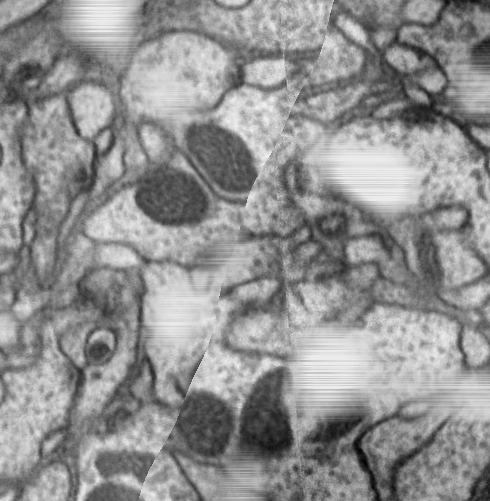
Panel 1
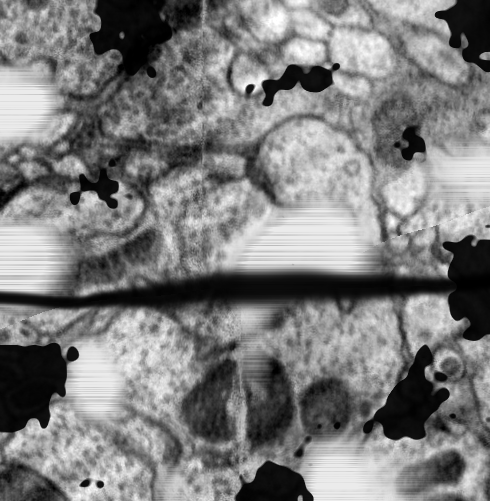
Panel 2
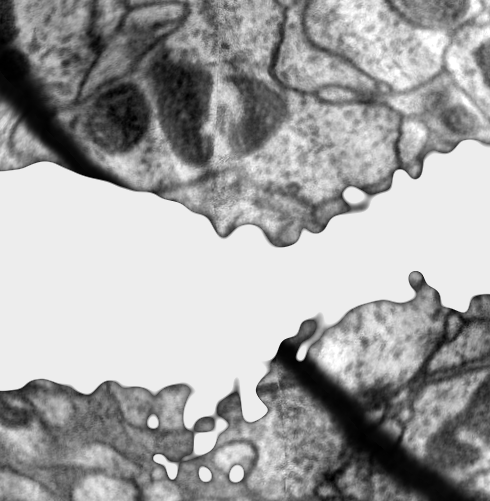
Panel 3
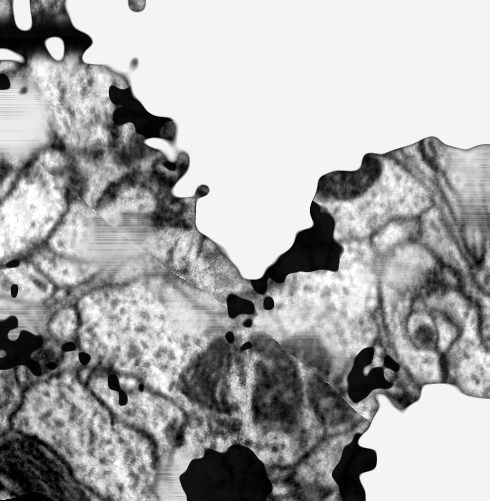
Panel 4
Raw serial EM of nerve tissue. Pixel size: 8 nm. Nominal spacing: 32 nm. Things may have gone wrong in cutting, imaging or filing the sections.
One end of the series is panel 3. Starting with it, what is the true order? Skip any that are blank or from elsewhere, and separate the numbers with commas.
3, 1, 4, 2

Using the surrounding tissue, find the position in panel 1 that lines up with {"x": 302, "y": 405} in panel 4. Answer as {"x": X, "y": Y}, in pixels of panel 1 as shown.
{"x": 240, "y": 435}

